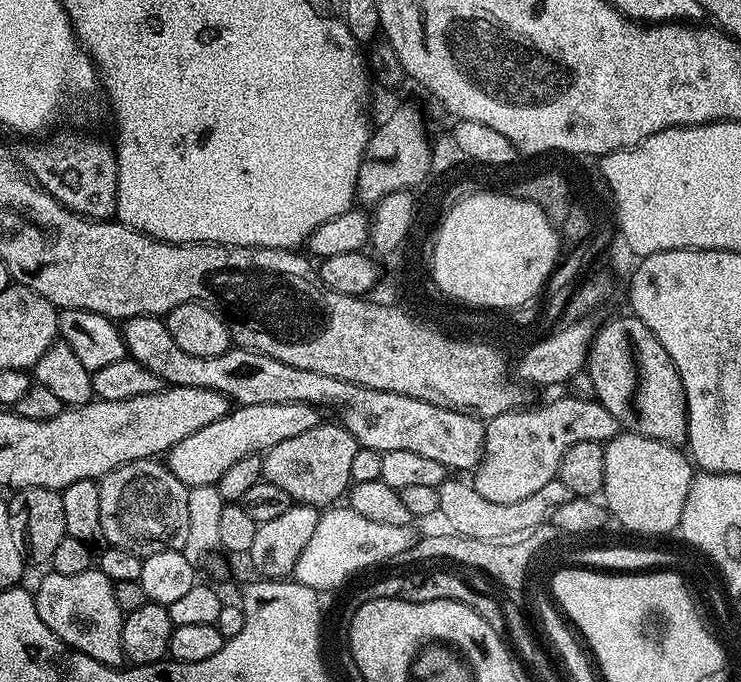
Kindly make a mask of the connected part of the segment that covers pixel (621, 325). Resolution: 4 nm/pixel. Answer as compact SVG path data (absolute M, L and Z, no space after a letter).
M634 314L616 316L604 325L595 329L592 337L592 347L588 349L586 377L592 383L595 399L614 418L619 420L625 429L637 432L639 436L660 440L663 444L683 445L688 438L688 407L686 394L682 386L682 378L662 342Z

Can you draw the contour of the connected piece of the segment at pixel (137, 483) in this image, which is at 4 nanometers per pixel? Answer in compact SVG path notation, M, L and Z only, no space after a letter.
M156 458L126 462L115 468L114 471L101 476L98 483L100 486L102 534L111 547L130 550L135 556L141 558L159 552L183 549L190 525L187 509L189 487L169 470L167 463Z

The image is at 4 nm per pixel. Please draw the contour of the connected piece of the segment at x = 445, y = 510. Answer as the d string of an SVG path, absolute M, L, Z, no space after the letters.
M452 478L445 479L439 487L439 493L439 515L444 515L445 522L449 524L447 527L453 533L466 535L468 538L492 541L507 541L509 538L519 538L524 536L525 533L532 532L540 524L549 523L554 510L558 510L558 506L562 506L562 502L570 502L573 497L570 486L566 486L566 482L562 482L559 478L546 482L546 486L541 486L535 494L530 494L530 498L522 498L522 502L486 502L486 498L482 498L482 494L478 494L478 490L471 483L463 484L462 481L452 480Z

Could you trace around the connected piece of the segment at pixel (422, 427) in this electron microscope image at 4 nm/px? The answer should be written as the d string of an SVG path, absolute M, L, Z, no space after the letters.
M135 316L123 321L124 346L127 355L137 360L150 374L154 374L168 386L194 386L208 388L227 396L229 401L241 404L265 404L266 402L294 402L295 404L313 404L315 408L340 408L339 423L350 434L354 434L357 445L369 448L381 454L390 450L410 450L414 454L423 454L426 458L434 458L434 462L442 462L446 470L457 468L464 472L475 469L484 453L485 421L470 412L459 412L456 408L434 406L430 402L422 402L418 398L403 396L397 392L383 392L373 388L364 388L361 384L351 384L342 378L334 378L330 374L318 374L314 370L298 370L298 366L290 366L286 362L278 362L278 358L270 358L261 352L249 348L229 347L227 352L214 358L198 358L198 354L186 354L174 338L170 338L167 323L158 316Z

